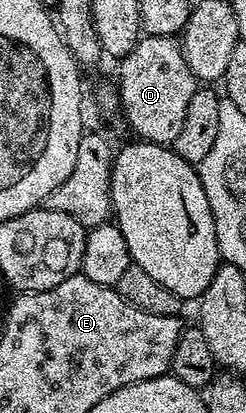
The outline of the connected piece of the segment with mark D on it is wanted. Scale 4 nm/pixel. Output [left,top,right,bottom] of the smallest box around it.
[117,35,197,144]

